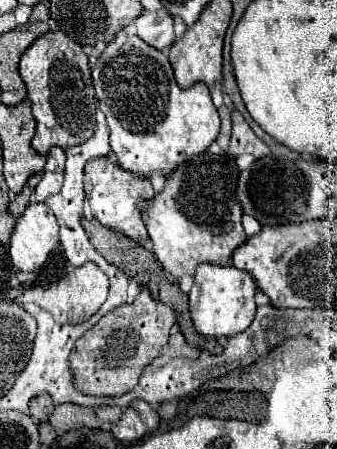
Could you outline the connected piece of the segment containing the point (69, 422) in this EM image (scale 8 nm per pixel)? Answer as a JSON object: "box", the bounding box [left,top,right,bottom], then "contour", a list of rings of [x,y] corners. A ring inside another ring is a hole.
{"box":[49,403,101,433],"contour":[[[61,403],[53,409],[49,423],[53,425],[53,429],[57,433],[69,431],[69,429],[77,429],[77,427],[91,427],[91,429],[99,429],[101,427],[101,419],[97,417],[93,407],[79,407],[73,403]]]}

